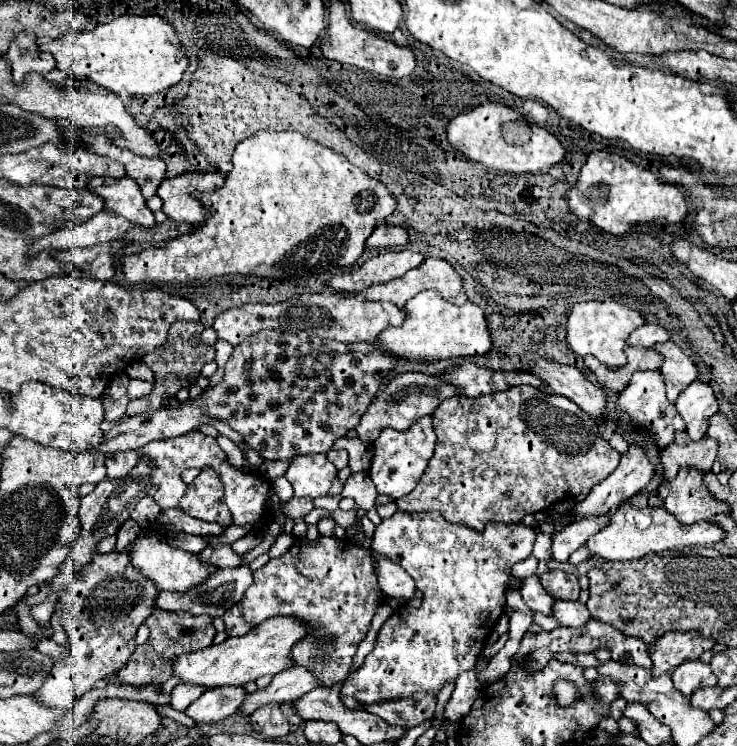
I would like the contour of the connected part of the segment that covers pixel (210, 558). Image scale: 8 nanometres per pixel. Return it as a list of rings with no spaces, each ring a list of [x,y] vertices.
[[[227,544],[217,546],[217,548],[203,548],[197,556],[201,558],[201,562],[207,562],[219,568],[235,568],[241,564],[241,556],[237,556]]]

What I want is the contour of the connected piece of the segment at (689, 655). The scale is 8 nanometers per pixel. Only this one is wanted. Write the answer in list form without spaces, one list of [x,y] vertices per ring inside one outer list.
[[[667,632],[649,648],[653,660],[653,676],[661,676],[685,660],[697,660],[705,650],[713,648],[713,640],[701,638],[697,632]]]

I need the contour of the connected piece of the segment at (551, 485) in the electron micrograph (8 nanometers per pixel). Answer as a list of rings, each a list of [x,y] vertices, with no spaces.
[[[517,386],[505,392],[493,392],[479,398],[453,396],[443,400],[433,414],[433,430],[437,434],[435,452],[419,478],[415,490],[395,500],[405,512],[441,512],[447,522],[483,530],[487,520],[517,524],[525,514],[551,508],[555,502],[591,492],[619,464],[619,454],[599,436],[597,422],[585,416],[577,404],[565,396],[549,396],[533,386]]]

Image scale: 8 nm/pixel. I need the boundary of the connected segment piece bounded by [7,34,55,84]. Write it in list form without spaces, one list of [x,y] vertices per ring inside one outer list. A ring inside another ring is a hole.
[[[19,34],[7,52],[13,68],[13,82],[23,84],[29,72],[49,72],[55,68],[53,56],[39,52],[31,34]]]

